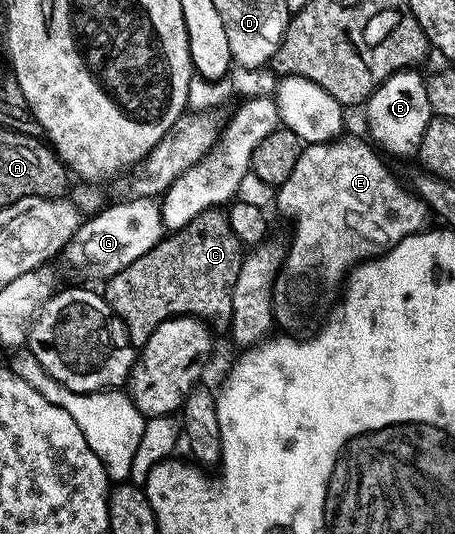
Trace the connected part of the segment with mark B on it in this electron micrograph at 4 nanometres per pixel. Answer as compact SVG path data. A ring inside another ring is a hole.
M409 69L399 71L397 75L391 75L366 101L366 108L368 107L368 131L373 135L371 138L375 140L377 144L380 142L392 155L415 156L422 145L422 137L426 133L426 125L434 117L432 106L426 97L425 76L423 74L420 76L418 72L419 70Z

